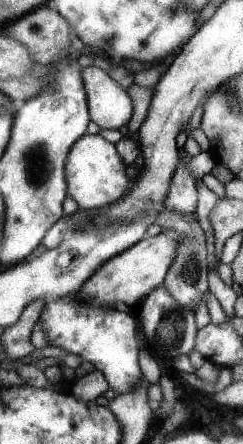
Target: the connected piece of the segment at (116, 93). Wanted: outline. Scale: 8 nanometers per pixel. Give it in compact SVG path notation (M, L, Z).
M97 66L82 70L92 121L100 128L123 128L133 118L133 100L111 75Z

